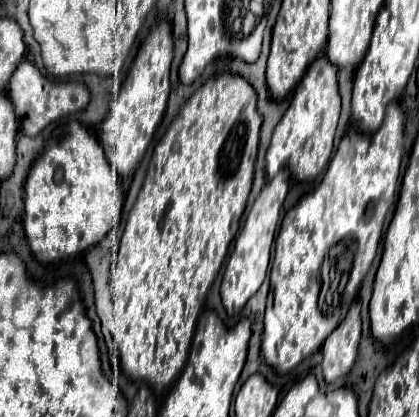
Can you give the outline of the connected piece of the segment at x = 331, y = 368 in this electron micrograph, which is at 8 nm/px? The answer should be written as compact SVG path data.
M354 300L342 324L326 338L322 346L324 380L330 384L350 372L360 344L360 300Z

